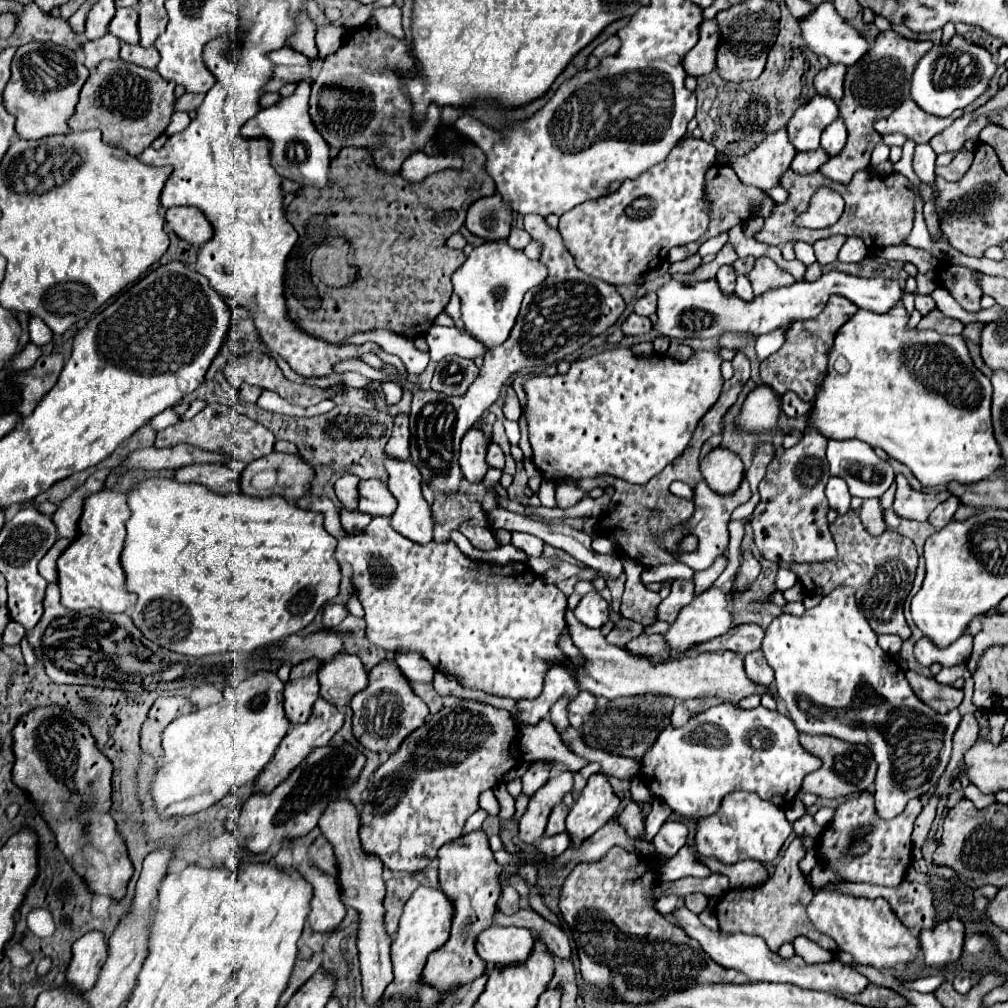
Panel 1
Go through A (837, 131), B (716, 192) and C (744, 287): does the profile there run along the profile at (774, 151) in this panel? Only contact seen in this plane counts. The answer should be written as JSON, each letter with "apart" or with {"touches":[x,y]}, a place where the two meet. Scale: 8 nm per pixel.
{"A":"apart","B":{"touches":[739,178]},"C":"apart"}

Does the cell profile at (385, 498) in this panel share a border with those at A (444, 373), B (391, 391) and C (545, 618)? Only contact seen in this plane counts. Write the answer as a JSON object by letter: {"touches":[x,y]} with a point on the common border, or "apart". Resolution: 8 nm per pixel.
{"A":"apart","B":"apart","C":{"touches":[380,515]}}

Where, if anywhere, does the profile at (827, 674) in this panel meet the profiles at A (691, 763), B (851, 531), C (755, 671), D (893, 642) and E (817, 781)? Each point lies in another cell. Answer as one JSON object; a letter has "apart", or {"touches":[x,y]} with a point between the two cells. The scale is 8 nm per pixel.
{"A":{"touches":[795,726]},"B":{"touches":[857,604]},"C":{"touches":[769,666]},"D":{"touches":[883,649]},"E":{"touches":[841,739]}}

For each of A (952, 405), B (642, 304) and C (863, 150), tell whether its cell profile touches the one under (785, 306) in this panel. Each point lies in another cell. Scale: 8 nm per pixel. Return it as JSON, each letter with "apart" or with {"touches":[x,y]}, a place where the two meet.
{"A":{"touches":[878,312]},"B":{"touches":[656,302]},"C":"apart"}

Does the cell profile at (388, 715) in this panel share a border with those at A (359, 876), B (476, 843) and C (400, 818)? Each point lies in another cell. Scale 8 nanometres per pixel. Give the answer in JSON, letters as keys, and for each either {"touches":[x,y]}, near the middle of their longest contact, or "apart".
{"A":"apart","B":"apart","C":{"touches":[409,734]}}

